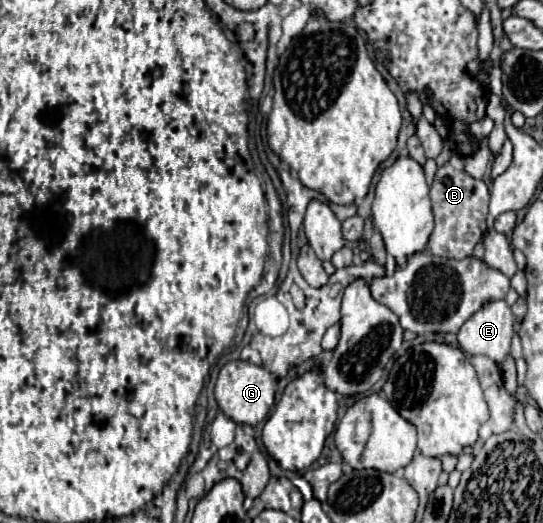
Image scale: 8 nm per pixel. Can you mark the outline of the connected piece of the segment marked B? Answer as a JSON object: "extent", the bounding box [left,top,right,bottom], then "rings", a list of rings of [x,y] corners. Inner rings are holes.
{"extent":[428,154,488,260],"rings":[[[454,154],[442,168],[438,168],[434,184],[430,186],[430,198],[432,198],[432,212],[436,218],[434,232],[428,242],[428,250],[434,256],[442,258],[454,258],[462,260],[472,256],[474,246],[482,240],[486,226],[486,214],[488,214],[488,188],[482,180],[474,180],[464,174],[462,170],[464,156]]]}

